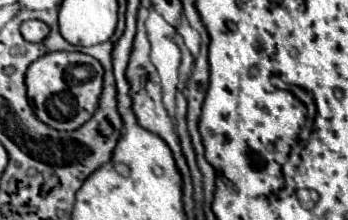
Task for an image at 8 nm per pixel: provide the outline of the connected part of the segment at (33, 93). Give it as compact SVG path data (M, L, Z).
M46 53L36 59L26 71L26 91L34 115L52 129L74 131L84 125L94 109L98 107L98 97L102 91L102 65L84 53Z

